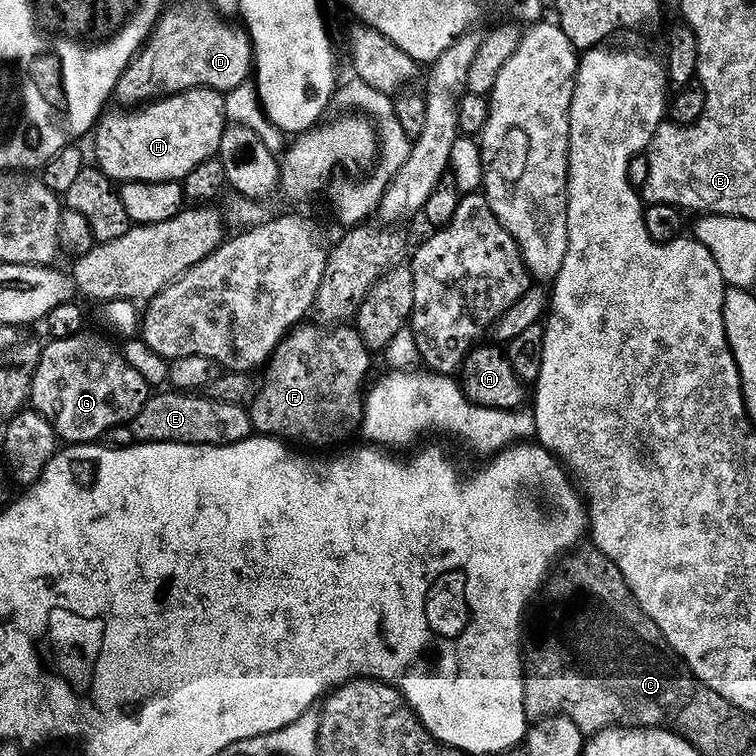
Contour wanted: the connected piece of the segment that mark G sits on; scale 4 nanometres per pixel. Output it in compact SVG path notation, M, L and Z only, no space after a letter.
M85 330L70 338L52 340L44 344L44 353L38 362L38 370L32 382L30 404L46 417L61 441L68 444L90 444L99 441L110 429L128 424L146 406L150 387L145 378L130 366L119 347L112 345L104 336Z

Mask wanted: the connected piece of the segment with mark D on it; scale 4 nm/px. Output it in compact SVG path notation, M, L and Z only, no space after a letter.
M188 4L185 8L168 6L161 11L152 35L120 75L118 96L128 103L125 105L136 106L149 98L185 92L187 88L215 88L217 92L227 94L250 80L254 57L247 31L231 28L226 21L216 17L217 9L212 8Z

